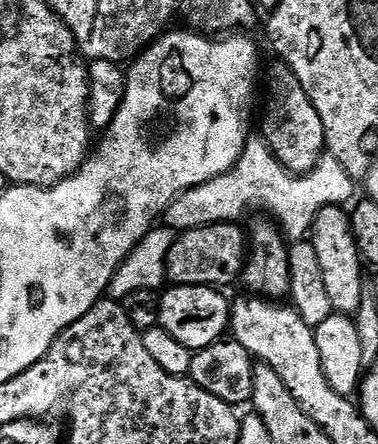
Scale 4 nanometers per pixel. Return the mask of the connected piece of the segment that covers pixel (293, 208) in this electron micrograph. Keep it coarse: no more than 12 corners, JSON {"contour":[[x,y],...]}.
{"contour":[[250,138],[236,167],[165,209],[107,290],[124,302],[166,284],[174,231],[265,209],[290,240],[356,182],[328,153],[309,174]]}

